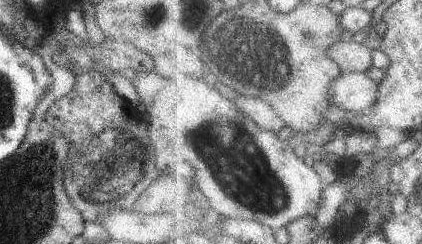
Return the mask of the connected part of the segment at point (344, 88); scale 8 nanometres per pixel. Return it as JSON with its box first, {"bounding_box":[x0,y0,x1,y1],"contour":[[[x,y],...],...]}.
{"bounding_box":[332,72,379,111],"contour":[[[344,72],[332,85],[333,105],[345,111],[371,111],[379,101],[379,84],[367,72]]]}

